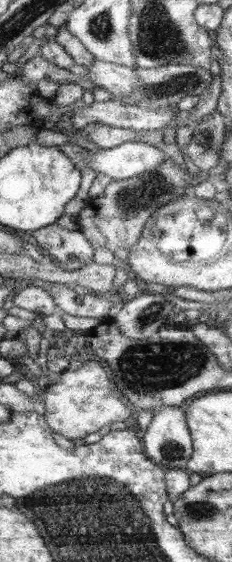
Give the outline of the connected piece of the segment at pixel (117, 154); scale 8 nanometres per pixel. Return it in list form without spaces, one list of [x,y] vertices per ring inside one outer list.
[[[131,140],[113,149],[89,151],[88,165],[97,175],[107,175],[113,177],[113,180],[127,180],[153,171],[167,158],[161,149]]]

